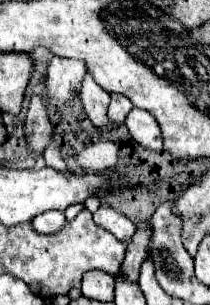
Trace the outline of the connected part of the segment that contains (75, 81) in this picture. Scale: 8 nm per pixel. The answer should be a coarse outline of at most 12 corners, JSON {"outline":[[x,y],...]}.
{"outline":[[53,56],[47,72],[49,106],[73,102],[87,66]]}

